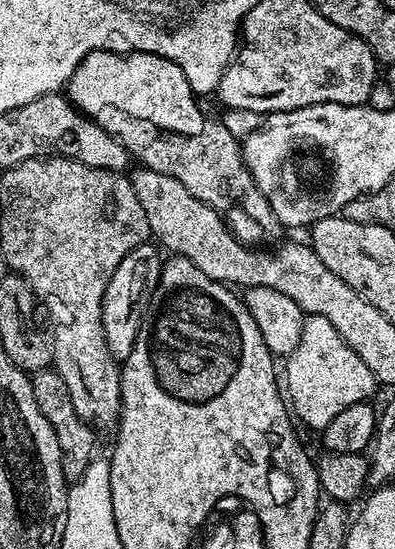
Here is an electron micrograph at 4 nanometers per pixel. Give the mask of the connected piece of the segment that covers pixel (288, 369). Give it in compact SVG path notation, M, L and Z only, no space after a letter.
M306 315L299 346L284 361L283 388L291 412L309 428L324 430L335 418L346 415L355 404L361 404L379 388L377 379L367 370L363 358L339 338L339 330L322 316Z

